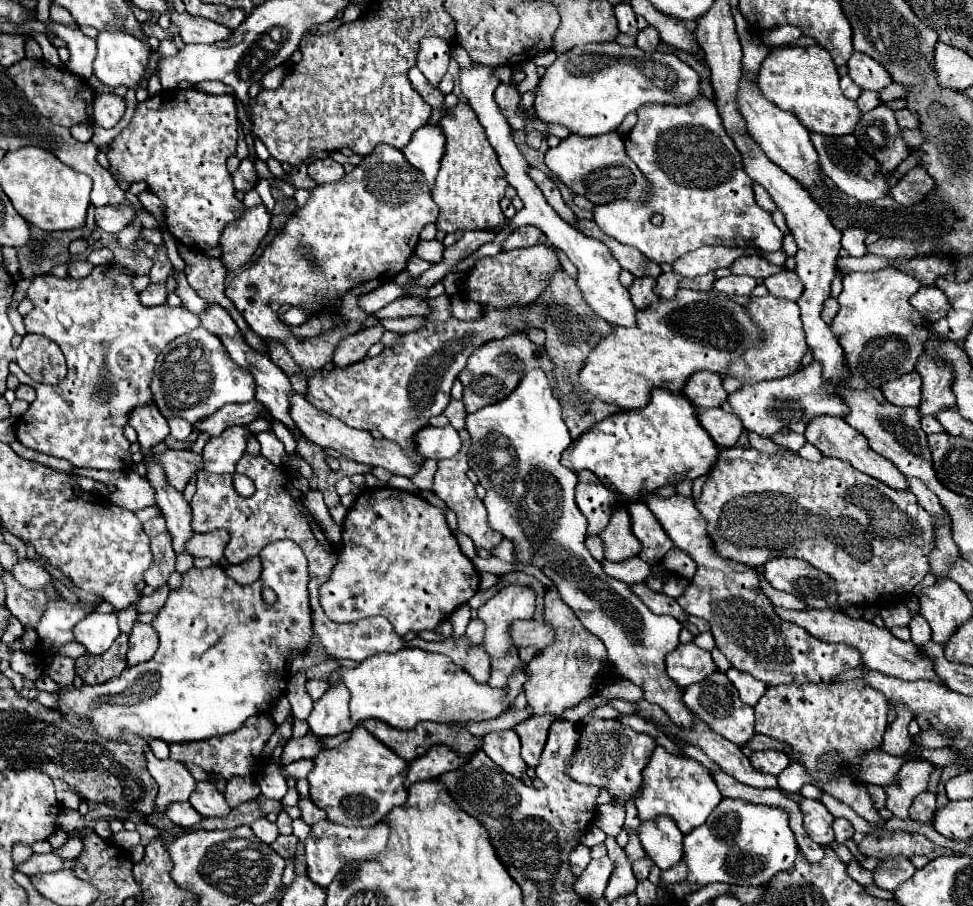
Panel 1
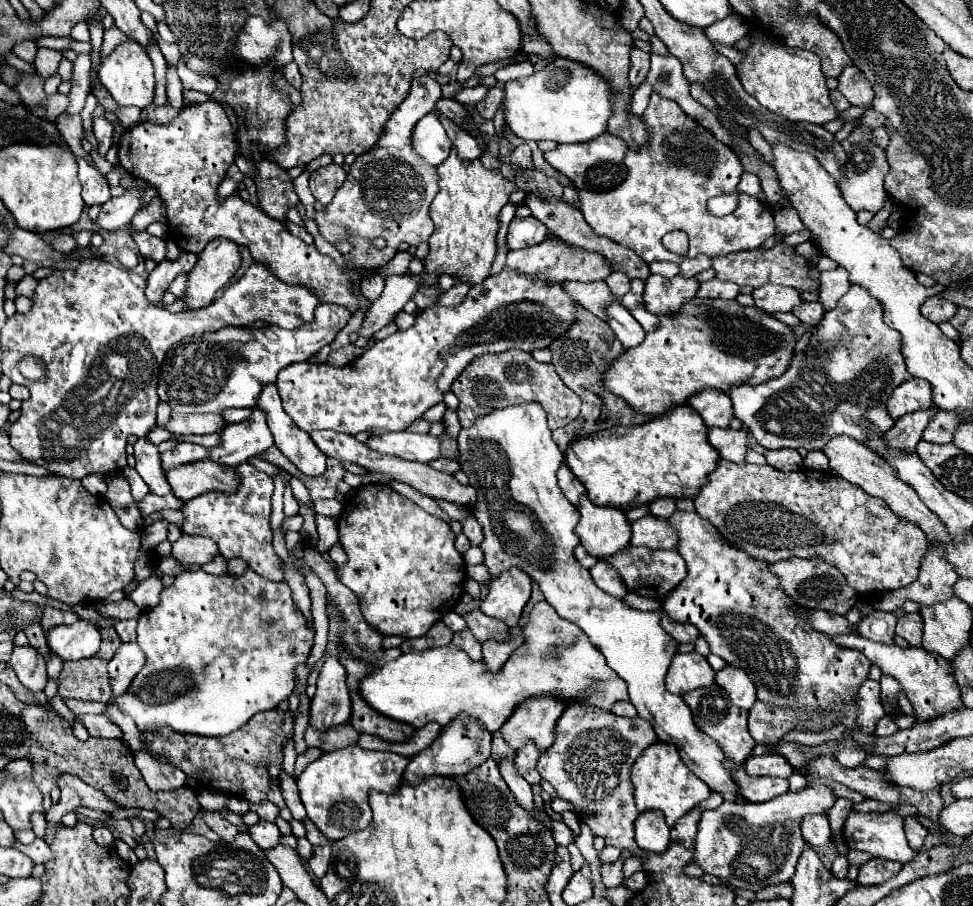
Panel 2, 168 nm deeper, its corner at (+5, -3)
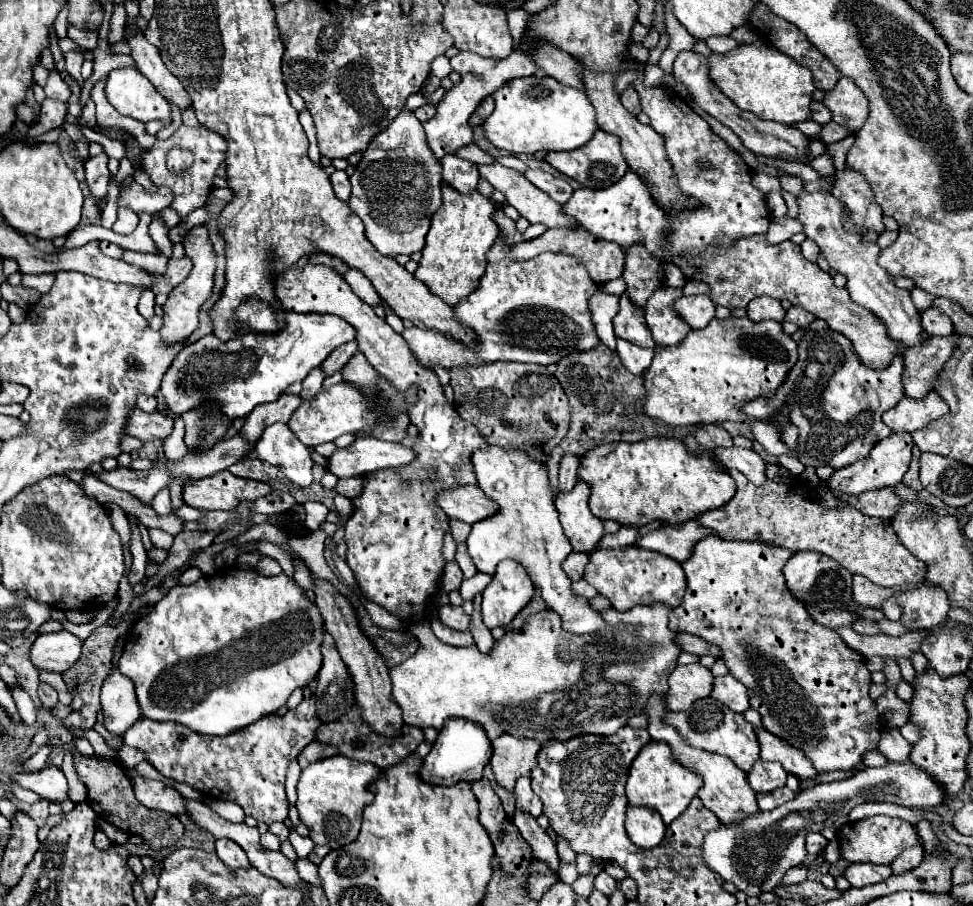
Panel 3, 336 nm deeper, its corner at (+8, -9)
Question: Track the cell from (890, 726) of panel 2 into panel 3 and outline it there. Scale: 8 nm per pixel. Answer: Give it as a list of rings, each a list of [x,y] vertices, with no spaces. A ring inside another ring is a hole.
[[[889,728],[881,734],[877,750],[891,762],[907,762],[911,754],[911,744],[899,734],[897,728]]]

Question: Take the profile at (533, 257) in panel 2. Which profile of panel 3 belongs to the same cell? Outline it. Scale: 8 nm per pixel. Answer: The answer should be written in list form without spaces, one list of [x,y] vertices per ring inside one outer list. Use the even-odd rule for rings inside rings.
[[[553,228],[553,230],[547,230],[543,236],[535,238],[535,240],[515,244],[511,248],[511,258],[521,262],[521,260],[537,258],[543,252],[559,252],[559,254],[567,254],[567,256],[579,258],[585,264],[585,268],[587,268],[587,272],[589,272],[589,276],[591,276],[591,280],[595,284],[605,284],[607,280],[619,278],[623,274],[623,250],[615,242],[599,240],[593,234],[589,234],[587,230],[583,230],[583,228],[571,228],[571,230]]]

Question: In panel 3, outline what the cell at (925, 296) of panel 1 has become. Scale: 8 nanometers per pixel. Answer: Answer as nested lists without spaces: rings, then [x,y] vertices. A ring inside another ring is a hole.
[[[935,306],[921,312],[921,324],[929,336],[949,336],[955,332],[951,318]]]

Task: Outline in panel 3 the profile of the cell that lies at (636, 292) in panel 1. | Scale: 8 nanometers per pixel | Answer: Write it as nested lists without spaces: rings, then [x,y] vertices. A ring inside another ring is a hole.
[[[625,294],[621,296],[621,310],[613,318],[613,326],[615,326],[615,334],[619,338],[625,338],[637,346],[655,348],[653,336],[649,334],[649,328],[645,326],[641,308],[637,304],[633,304],[631,298]]]

